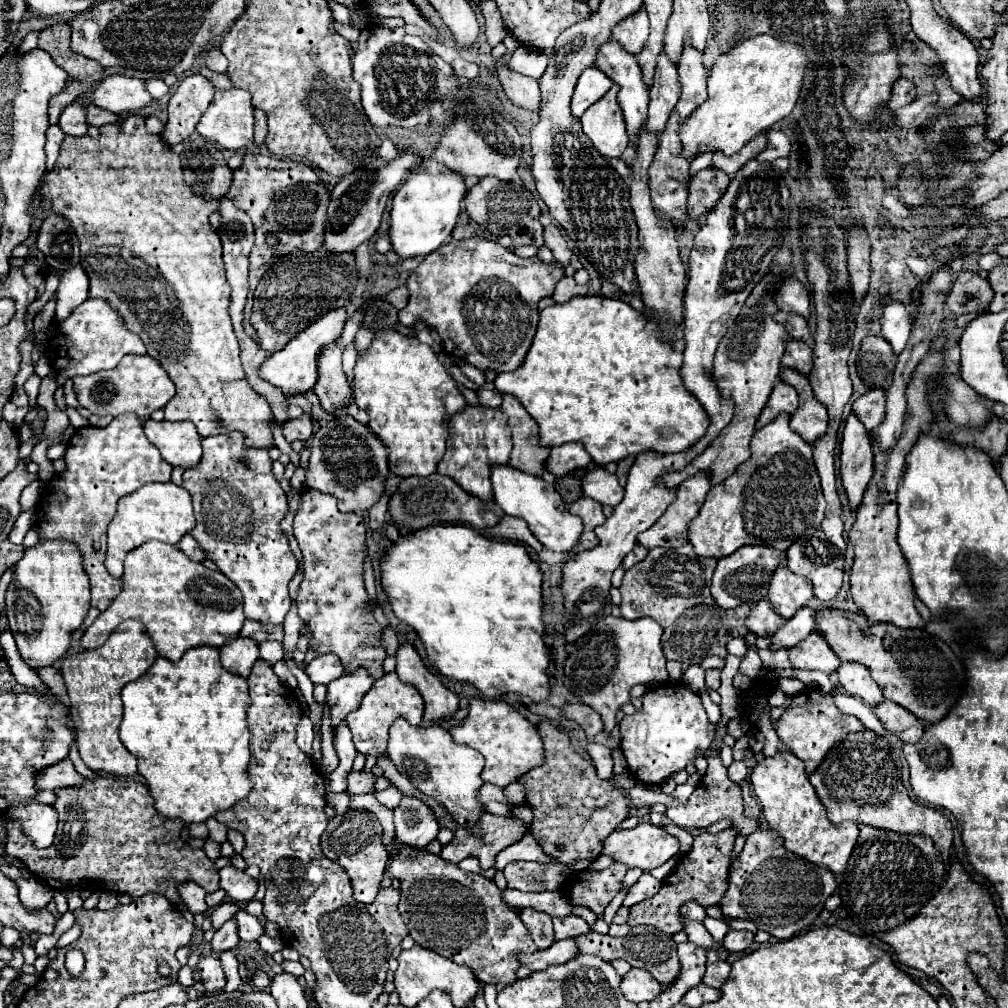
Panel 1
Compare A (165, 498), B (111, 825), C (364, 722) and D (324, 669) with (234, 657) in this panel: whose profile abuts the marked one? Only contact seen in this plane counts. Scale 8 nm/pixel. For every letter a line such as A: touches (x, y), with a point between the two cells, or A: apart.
A: apart
B: apart
C: apart
D: apart

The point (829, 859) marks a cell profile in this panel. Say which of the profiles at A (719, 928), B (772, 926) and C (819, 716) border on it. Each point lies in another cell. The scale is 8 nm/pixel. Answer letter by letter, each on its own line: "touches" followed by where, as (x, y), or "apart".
A: apart
B: touches (799, 855)
C: touches (798, 758)

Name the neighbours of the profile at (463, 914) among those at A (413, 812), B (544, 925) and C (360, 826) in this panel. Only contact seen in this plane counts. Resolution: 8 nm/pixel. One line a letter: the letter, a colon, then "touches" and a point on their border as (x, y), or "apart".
A: touches (407, 843)
B: touches (527, 930)
C: touches (388, 862)

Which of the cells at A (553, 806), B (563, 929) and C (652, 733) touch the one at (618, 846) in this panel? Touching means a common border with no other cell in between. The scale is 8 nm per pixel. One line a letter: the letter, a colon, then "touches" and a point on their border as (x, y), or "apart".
A: touches (605, 838)
B: apart
C: apart

